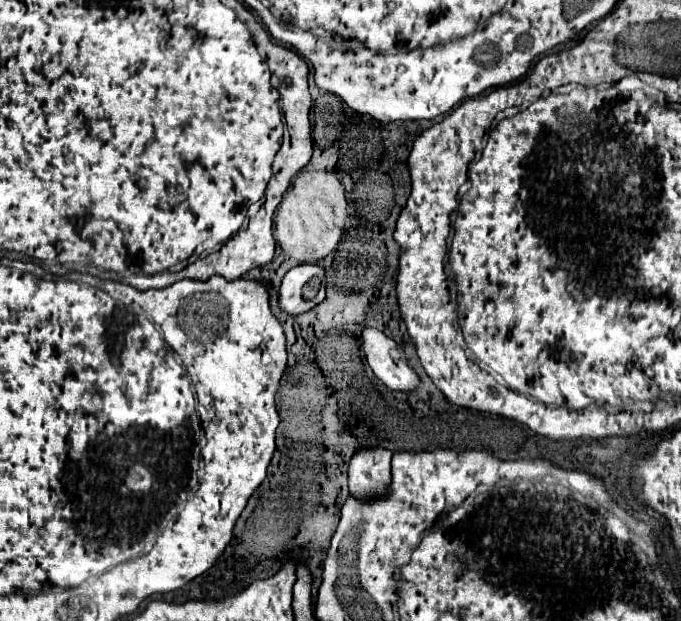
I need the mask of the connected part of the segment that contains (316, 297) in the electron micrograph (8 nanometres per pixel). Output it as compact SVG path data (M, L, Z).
M297 265L281 281L279 307L297 317L325 299L325 269L319 265Z

